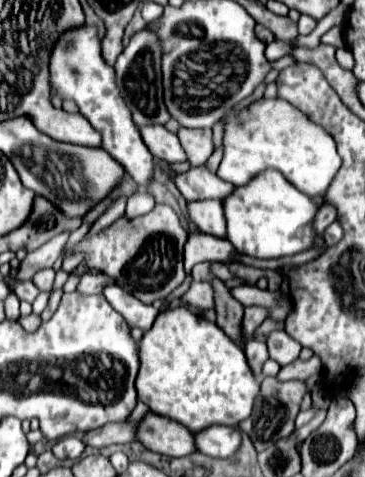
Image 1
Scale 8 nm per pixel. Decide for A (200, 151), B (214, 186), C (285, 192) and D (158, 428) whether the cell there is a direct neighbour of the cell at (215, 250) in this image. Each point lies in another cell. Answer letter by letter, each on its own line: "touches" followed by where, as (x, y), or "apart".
A: apart
B: apart
C: touches (231, 244)
D: apart

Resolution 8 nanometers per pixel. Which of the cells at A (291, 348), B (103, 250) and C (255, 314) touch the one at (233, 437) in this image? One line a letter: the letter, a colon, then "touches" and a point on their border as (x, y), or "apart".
A: apart
B: apart
C: apart

